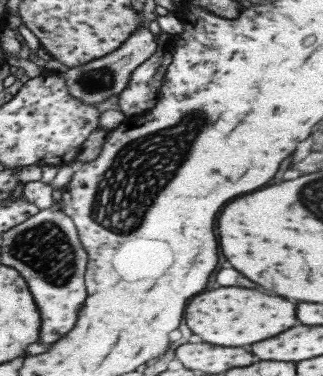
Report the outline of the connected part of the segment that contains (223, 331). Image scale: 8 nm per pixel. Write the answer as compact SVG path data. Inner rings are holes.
M218 287L214 291L206 291L190 301L190 309L186 309L186 325L198 335L202 341L222 347L242 347L268 337L274 337L296 323L294 305L282 297L264 295L254 289L244 287Z

